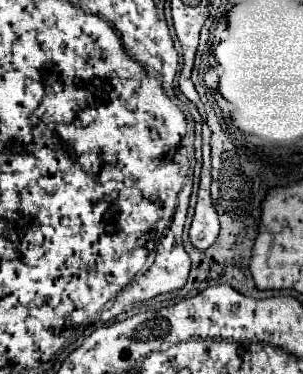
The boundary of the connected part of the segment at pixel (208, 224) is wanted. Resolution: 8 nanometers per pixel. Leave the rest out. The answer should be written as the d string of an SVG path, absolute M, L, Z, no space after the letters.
M205 137L203 141L203 169L201 169L201 183L199 183L199 197L197 197L197 207L195 207L195 217L189 227L189 237L191 243L205 251L211 247L219 235L219 219L217 211L211 203L209 195L211 187L211 163L209 163L209 141Z

